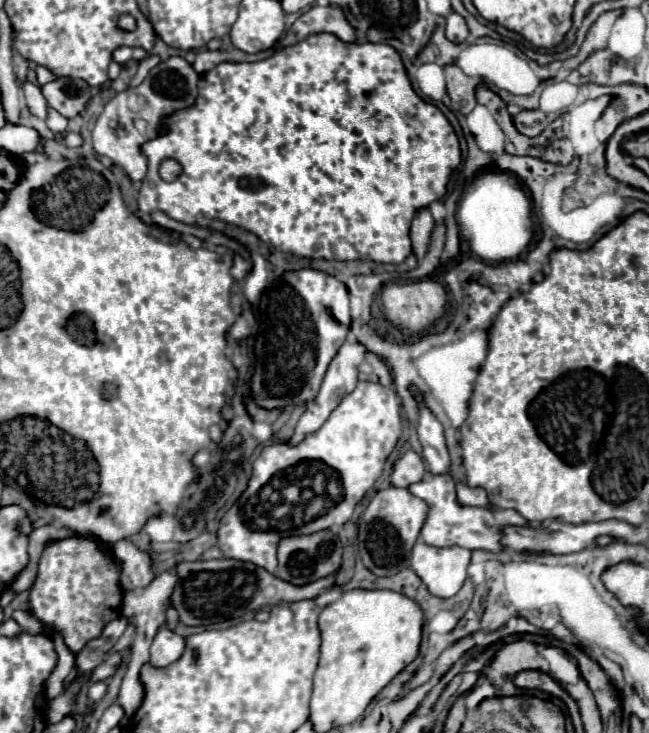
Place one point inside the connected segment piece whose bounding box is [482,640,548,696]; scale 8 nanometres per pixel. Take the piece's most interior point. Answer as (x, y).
(521, 655)

